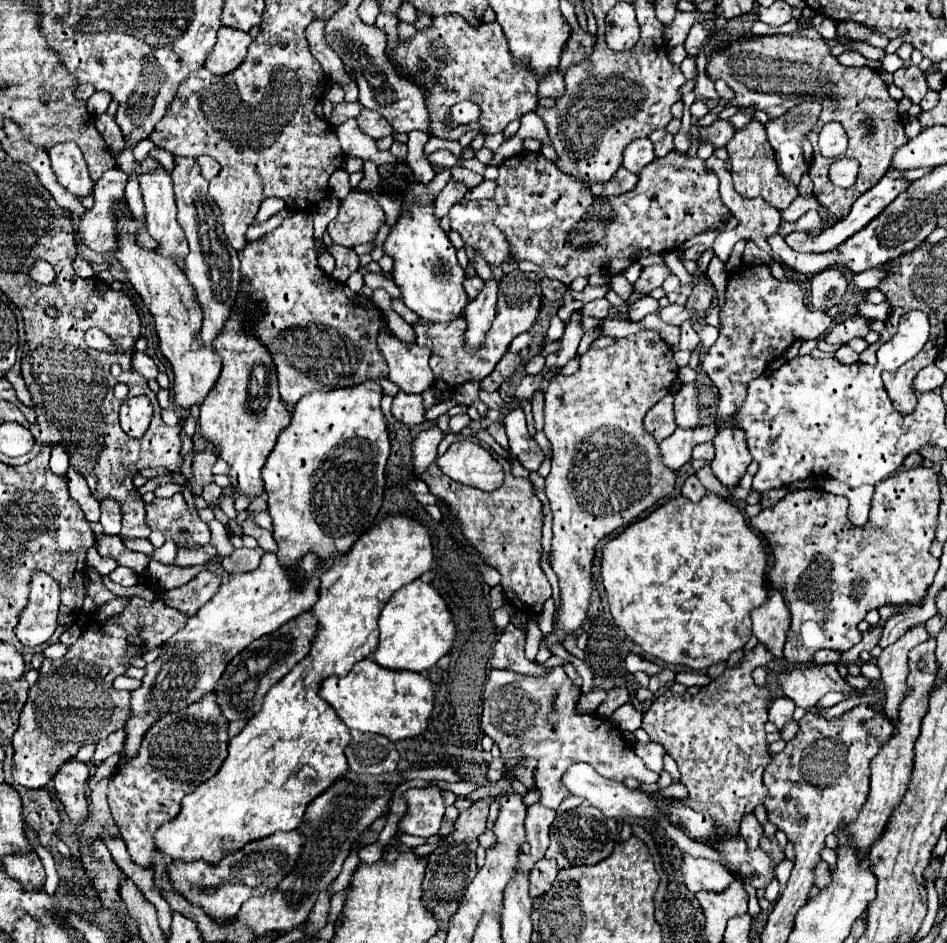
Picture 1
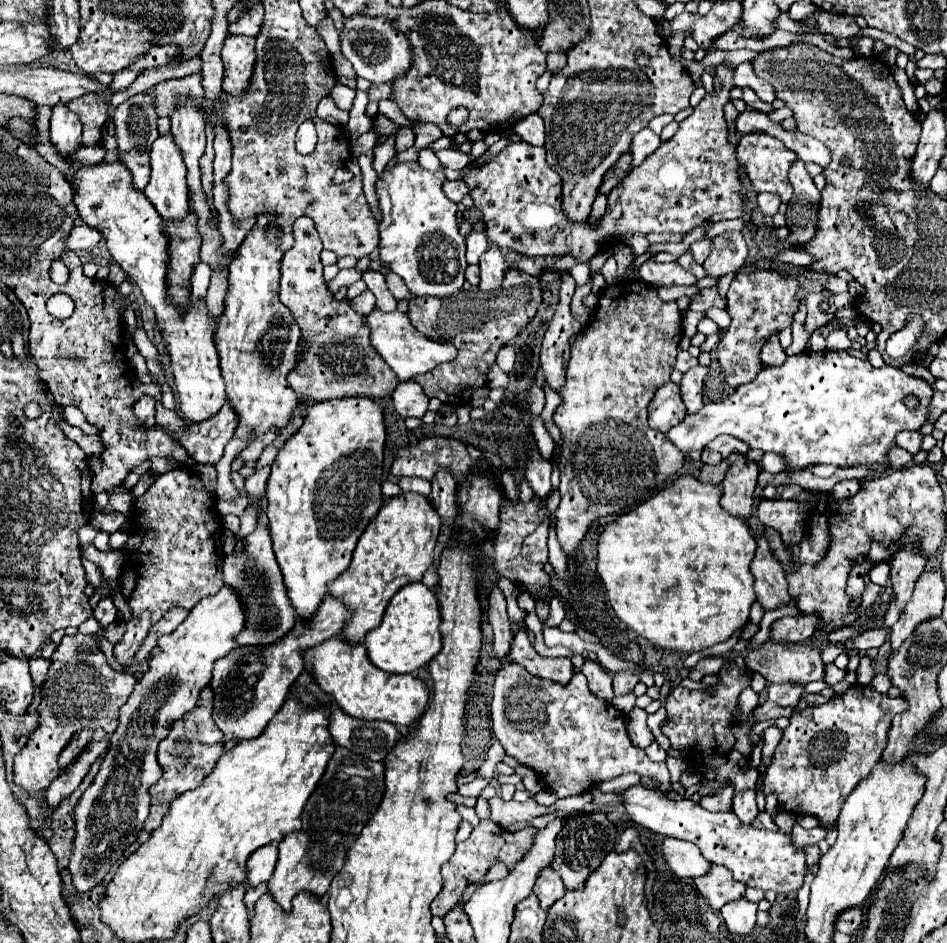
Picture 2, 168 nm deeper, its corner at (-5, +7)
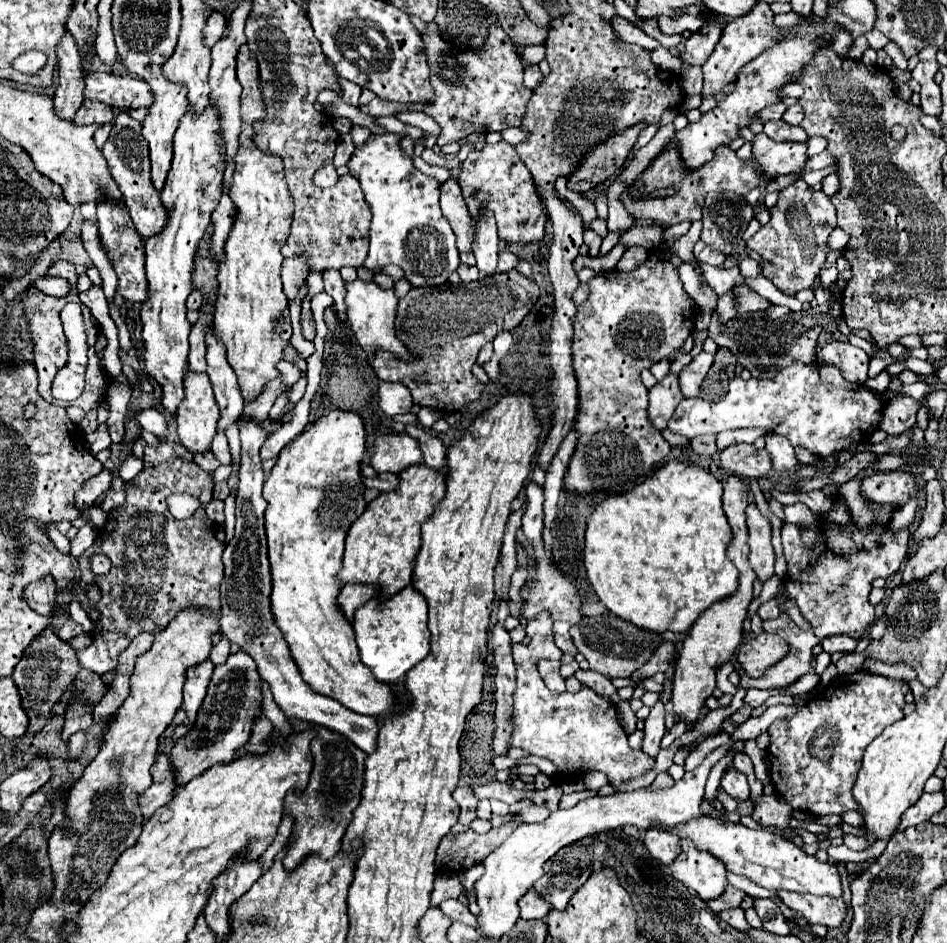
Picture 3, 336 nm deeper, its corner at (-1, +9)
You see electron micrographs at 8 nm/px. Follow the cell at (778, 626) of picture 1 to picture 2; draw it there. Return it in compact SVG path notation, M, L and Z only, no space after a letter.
M757 534L757 552L751 562L751 572L755 576L755 594L757 602L765 610L775 610L781 604L789 604L791 596L787 592L785 568L773 560L773 552L769 552L769 542L765 534Z

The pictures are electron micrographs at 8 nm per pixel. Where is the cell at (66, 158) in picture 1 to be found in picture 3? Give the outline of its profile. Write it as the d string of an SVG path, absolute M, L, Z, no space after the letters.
M65 32L57 44L57 60L59 60L59 86L53 96L55 114L73 122L81 102L81 54L75 38Z

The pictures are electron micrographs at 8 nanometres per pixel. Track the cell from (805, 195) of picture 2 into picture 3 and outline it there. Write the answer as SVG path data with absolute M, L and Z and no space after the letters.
M797 180L779 192L777 204L769 210L771 222L747 240L747 246L763 256L761 272L785 294L811 288L825 264L825 242L837 226L835 206L821 190L813 190L807 182Z

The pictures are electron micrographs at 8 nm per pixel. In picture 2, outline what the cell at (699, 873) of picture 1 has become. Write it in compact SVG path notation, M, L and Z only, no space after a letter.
M665 838L661 844L661 852L671 872L679 878L703 876L709 870L709 862L701 856L699 848L689 842L681 842L677 838Z

